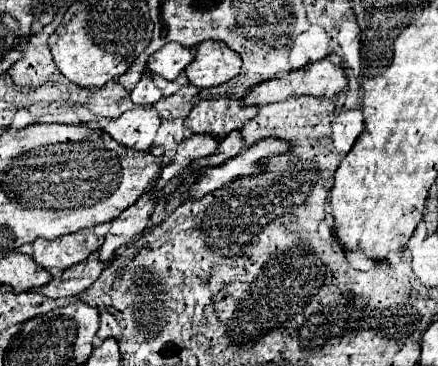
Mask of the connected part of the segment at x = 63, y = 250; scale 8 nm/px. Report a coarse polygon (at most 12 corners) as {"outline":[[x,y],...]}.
{"outline":[[85,228],[33,242],[33,260],[65,270],[97,252],[101,238]]}

